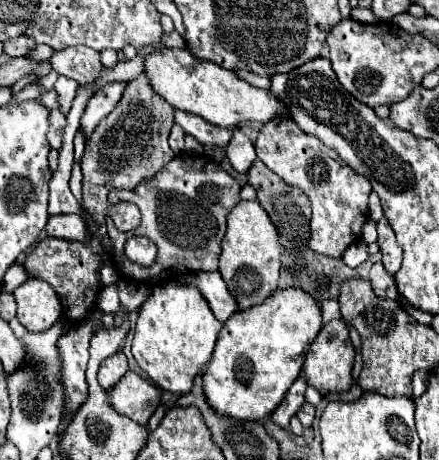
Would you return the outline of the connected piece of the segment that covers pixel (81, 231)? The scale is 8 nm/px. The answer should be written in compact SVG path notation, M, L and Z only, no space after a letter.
M54 215L46 223L46 233L48 237L58 237L66 241L88 241L88 231L86 223L78 215Z

